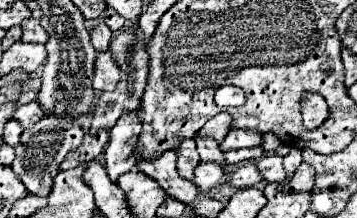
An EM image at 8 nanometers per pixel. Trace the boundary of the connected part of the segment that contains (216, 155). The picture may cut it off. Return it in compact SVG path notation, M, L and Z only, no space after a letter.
M196 137L196 145L198 145L200 161L210 161L210 163L216 163L216 165L220 165L222 169L226 169L226 167L228 167L228 163L226 163L226 159L224 159L224 153L218 149L218 143L216 143L216 141Z

